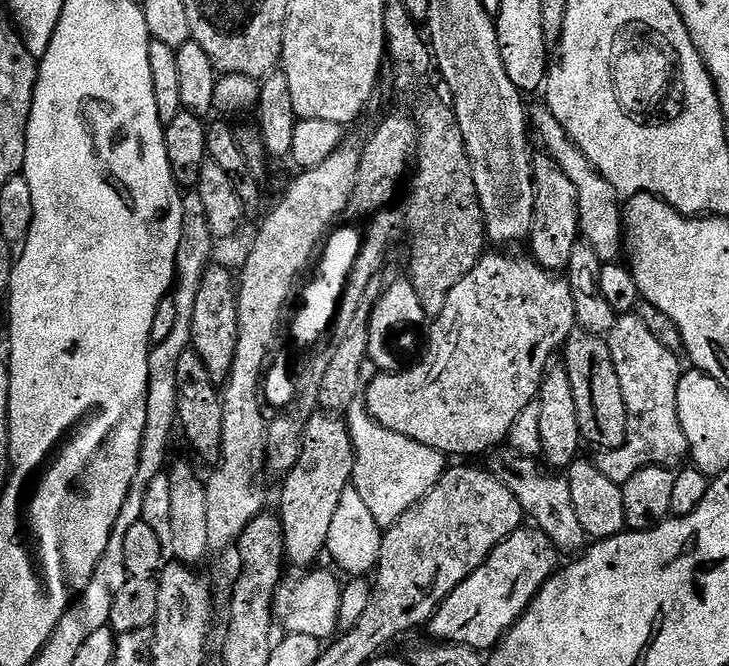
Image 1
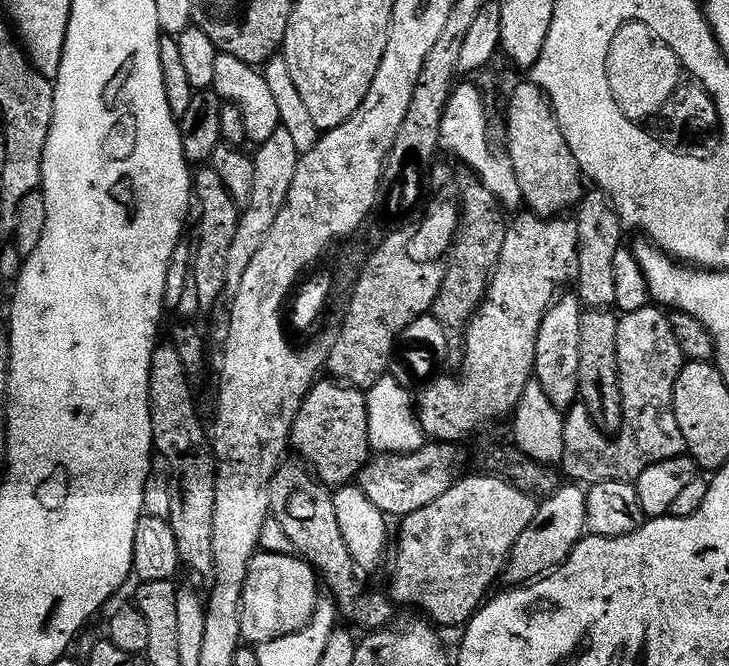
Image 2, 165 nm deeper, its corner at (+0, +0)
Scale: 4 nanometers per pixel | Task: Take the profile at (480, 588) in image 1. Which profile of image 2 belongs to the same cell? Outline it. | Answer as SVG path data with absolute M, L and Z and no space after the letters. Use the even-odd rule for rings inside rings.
M568 482L556 489L547 498L539 501L534 522L518 534L518 542L514 542L512 556L504 567L503 583L508 586L523 586L533 583L549 572L556 571L568 561L570 554L579 546L586 535L587 491L575 483Z

